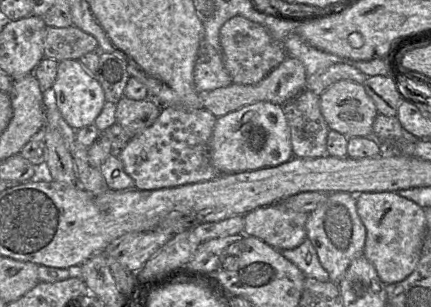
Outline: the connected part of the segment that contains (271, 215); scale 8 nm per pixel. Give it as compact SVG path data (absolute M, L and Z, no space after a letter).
M281 203L260 207L244 215L243 233L259 238L278 251L291 250L298 247L307 238L305 225L308 215L292 211Z

